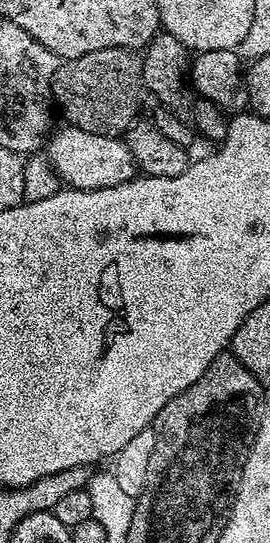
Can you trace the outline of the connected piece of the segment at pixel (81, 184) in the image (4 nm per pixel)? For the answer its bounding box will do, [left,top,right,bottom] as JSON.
[48,127,136,189]

